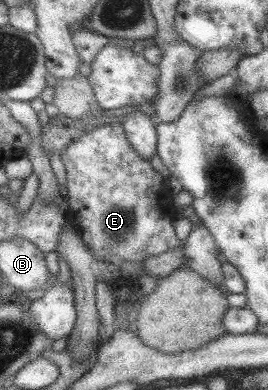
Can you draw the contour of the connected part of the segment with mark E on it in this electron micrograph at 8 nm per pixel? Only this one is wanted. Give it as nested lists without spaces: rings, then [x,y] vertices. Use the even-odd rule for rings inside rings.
[[[120,123],[106,124],[90,130],[90,133],[84,133],[84,135],[78,138],[76,142],[69,144],[61,152],[60,156],[61,161],[65,166],[67,189],[67,196],[65,198],[65,202],[67,203],[66,219],[68,220],[68,224],[78,231],[83,242],[87,243],[88,246],[92,248],[92,252],[94,252],[92,256],[98,258],[98,260],[120,264],[122,261],[143,261],[146,257],[160,254],[166,249],[171,249],[172,247],[183,248],[183,241],[179,240],[176,235],[174,235],[174,229],[172,227],[172,221],[174,221],[180,214],[179,209],[172,203],[173,196],[171,195],[171,190],[167,184],[167,179],[161,174],[158,174],[158,172],[151,167],[149,161],[142,160],[142,158],[136,154],[136,151],[132,148],[132,145],[127,141]]]

